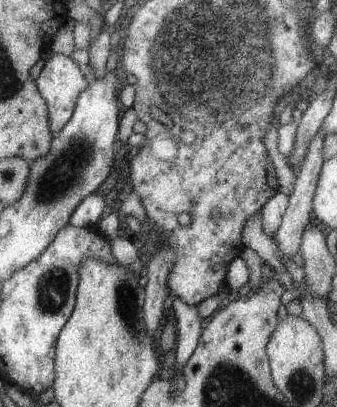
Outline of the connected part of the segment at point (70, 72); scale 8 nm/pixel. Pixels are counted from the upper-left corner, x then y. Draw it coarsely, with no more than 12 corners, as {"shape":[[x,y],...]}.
{"shape":[[51,54],[34,80],[53,135],[88,84],[69,56]]}

